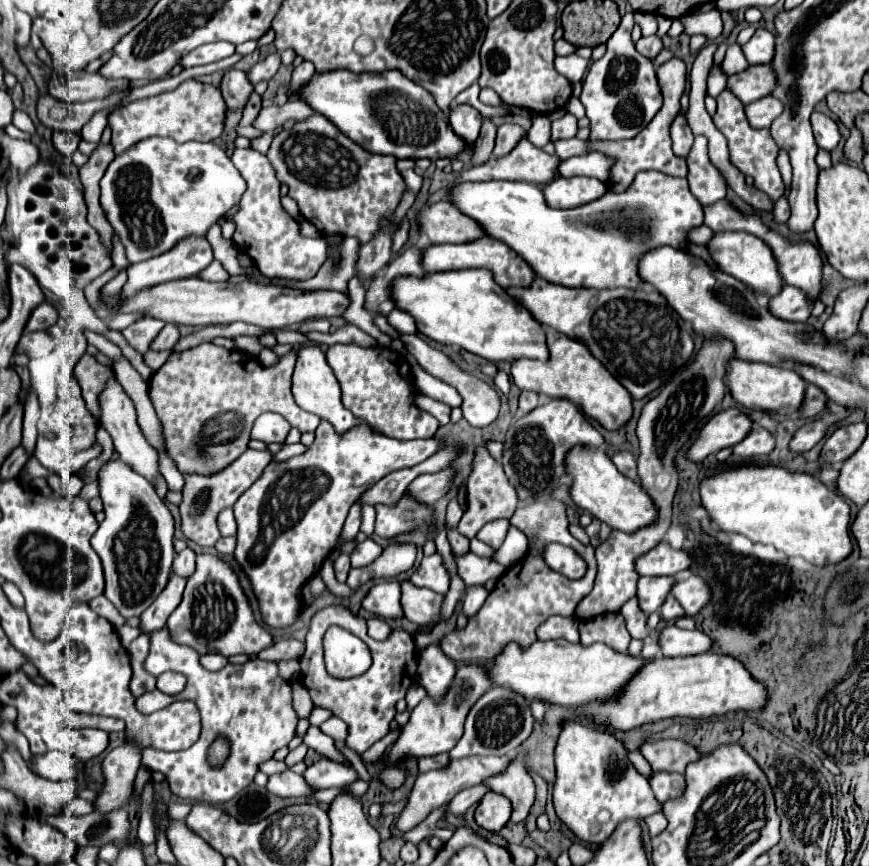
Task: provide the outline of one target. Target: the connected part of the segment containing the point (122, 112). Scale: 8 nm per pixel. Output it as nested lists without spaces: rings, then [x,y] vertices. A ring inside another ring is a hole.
[[[185,80],[171,92],[161,92],[157,96],[141,98],[129,102],[127,106],[115,108],[107,116],[107,126],[111,128],[111,146],[115,154],[127,152],[133,144],[149,138],[149,136],[165,136],[175,142],[213,142],[223,134],[227,116],[227,104],[221,96],[219,86],[203,84],[199,80]]]

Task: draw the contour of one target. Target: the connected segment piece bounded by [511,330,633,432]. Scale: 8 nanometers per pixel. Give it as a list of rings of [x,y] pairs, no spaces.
[[[547,330],[547,344],[551,358],[549,362],[539,360],[515,360],[511,368],[513,382],[521,390],[533,390],[551,398],[571,400],[583,414],[599,422],[605,430],[621,430],[633,416],[633,398],[627,388],[611,376],[611,372],[585,348],[585,344],[563,336],[561,332]]]

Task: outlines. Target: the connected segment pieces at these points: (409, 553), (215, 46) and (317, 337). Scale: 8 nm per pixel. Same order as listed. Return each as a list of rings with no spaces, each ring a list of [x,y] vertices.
[[[393,542],[383,548],[381,556],[373,560],[373,564],[367,564],[365,568],[351,568],[347,586],[357,588],[359,584],[371,580],[371,578],[381,578],[381,576],[399,576],[401,572],[407,572],[413,568],[417,548],[413,544],[405,542]]]
[[[213,42],[213,44],[205,44],[201,48],[195,48],[193,52],[185,54],[179,64],[183,68],[193,68],[193,66],[203,66],[203,64],[211,64],[215,60],[227,58],[235,52],[235,46],[229,42]]]
[[[347,324],[343,328],[339,328],[337,332],[333,334],[321,334],[321,332],[307,332],[305,334],[309,338],[309,342],[325,342],[327,346],[335,344],[335,342],[341,342],[341,344],[357,344],[357,346],[363,346],[363,348],[373,348],[377,346],[375,338],[371,338],[367,332],[363,332],[361,328],[353,326],[353,324]]]

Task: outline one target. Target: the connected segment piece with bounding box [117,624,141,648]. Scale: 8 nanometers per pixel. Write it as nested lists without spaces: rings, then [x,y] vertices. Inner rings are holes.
[[[125,624],[125,626],[121,626],[117,632],[119,632],[119,638],[121,638],[121,642],[123,642],[123,646],[125,646],[125,648],[129,646],[129,642],[131,642],[133,638],[137,638],[137,636],[141,634],[141,630],[139,630],[139,628],[135,628],[135,626],[127,626],[127,624]]]

